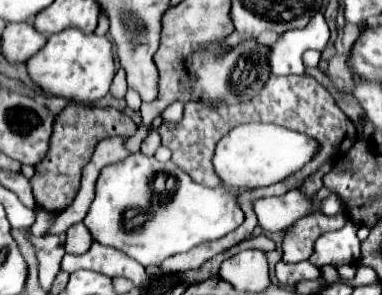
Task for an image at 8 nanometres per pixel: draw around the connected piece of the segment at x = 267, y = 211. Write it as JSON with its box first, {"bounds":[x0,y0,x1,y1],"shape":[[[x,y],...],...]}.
{"bounds":[253,190,313,232],"shape":[[[291,190],[285,196],[255,200],[253,210],[259,218],[259,226],[267,232],[275,232],[307,216],[313,210],[313,204],[301,194],[301,190]]]}

